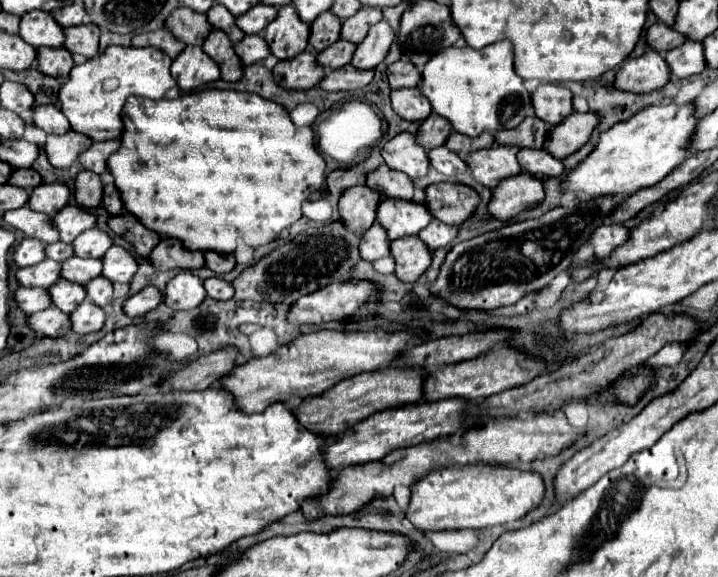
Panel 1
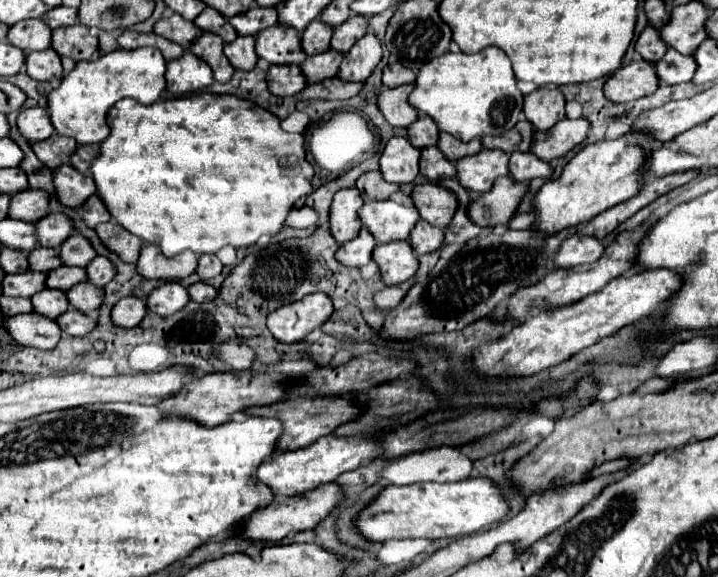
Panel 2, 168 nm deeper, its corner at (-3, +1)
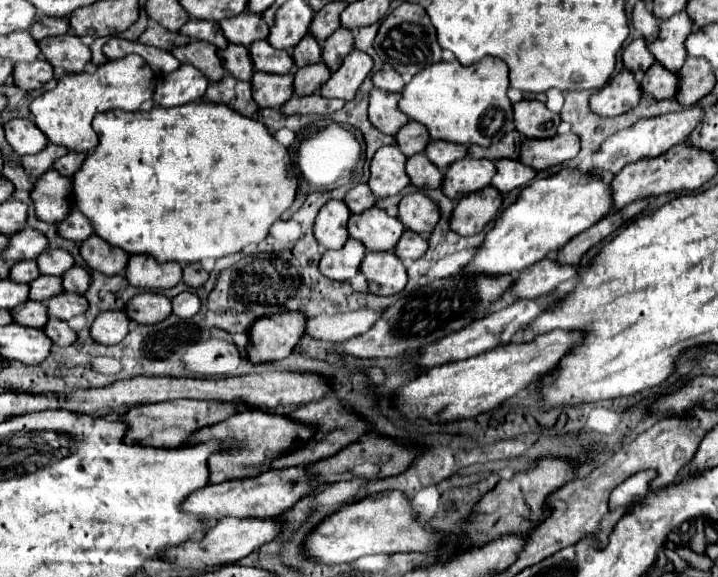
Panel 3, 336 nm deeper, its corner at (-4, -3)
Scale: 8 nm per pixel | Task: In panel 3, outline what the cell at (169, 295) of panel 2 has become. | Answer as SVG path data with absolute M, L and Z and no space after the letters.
M140 293L124 305L124 311L140 325L154 325L170 315L170 299L160 293Z

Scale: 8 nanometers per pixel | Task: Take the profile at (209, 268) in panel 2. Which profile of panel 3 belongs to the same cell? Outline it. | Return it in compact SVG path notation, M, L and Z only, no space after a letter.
M188 263L184 269L182 269L182 281L188 285L188 287L200 287L204 281L208 279L208 273L200 267L200 263Z

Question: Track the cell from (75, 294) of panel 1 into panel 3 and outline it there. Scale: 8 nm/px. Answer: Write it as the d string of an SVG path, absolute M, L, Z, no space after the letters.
M40 301L20 303L10 309L10 315L12 315L12 323L24 325L24 327L34 327L34 329L42 329L44 323L48 321L48 313L44 311L44 303L40 303Z

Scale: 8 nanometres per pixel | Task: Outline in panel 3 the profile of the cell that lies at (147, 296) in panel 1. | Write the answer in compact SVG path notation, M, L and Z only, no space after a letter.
M106 311L90 325L90 337L102 345L116 345L126 337L128 329L130 319L124 315L124 311Z

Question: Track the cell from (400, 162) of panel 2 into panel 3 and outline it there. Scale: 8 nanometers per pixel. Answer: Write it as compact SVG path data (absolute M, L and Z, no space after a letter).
M396 145L380 147L370 161L368 187L376 199L386 199L400 193L408 185L408 175L404 175L406 157L400 155Z

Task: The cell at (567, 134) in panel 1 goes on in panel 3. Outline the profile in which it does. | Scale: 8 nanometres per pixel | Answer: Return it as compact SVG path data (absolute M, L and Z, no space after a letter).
M564 135L566 143L560 143L560 137L550 139L522 139L520 143L520 163L532 167L534 171L544 171L554 165L562 165L574 159L580 151L576 135Z

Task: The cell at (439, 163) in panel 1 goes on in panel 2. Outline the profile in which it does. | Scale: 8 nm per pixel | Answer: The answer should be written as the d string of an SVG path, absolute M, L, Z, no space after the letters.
M425 147L421 151L421 161L419 161L419 167L421 167L421 173L437 183L437 181L443 181L443 179L451 179L457 175L455 171L455 163L449 161L437 147Z

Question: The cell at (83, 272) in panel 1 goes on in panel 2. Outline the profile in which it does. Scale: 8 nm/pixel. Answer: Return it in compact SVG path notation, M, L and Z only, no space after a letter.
M63 265L63 267L47 273L47 287L67 291L67 289L71 289L73 285L77 285L77 283L81 283L85 279L87 279L87 269Z

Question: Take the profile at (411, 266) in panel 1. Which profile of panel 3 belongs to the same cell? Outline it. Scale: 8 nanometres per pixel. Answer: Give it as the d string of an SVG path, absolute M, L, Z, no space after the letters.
M390 251L366 253L360 263L360 271L368 281L370 293L374 295L396 295L408 281L406 267Z

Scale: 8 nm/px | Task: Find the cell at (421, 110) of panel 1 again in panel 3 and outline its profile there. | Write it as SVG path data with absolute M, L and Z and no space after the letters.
M370 89L368 119L378 131L386 135L396 135L396 131L404 127L408 117L402 111L398 111L396 107L398 101L400 101L400 93L386 93L380 89Z

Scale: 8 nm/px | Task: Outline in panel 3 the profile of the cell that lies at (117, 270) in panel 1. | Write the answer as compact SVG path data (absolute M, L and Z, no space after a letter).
M72 267L62 275L62 291L84 293L88 289L88 271L82 267Z

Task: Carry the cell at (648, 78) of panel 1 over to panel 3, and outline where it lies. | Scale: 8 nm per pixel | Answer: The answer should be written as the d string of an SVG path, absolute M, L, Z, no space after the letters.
M622 69L600 91L592 93L590 109L602 117L616 117L634 109L640 103L640 97L640 85L632 71Z

